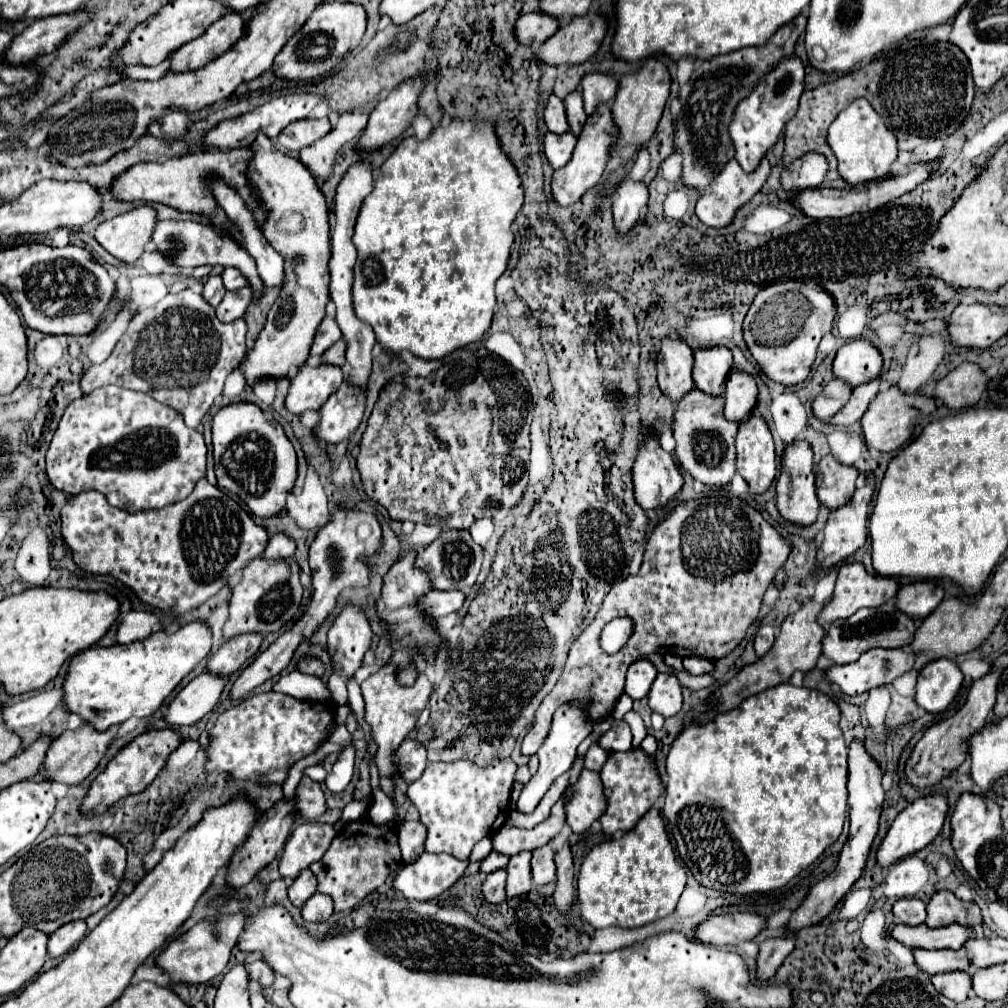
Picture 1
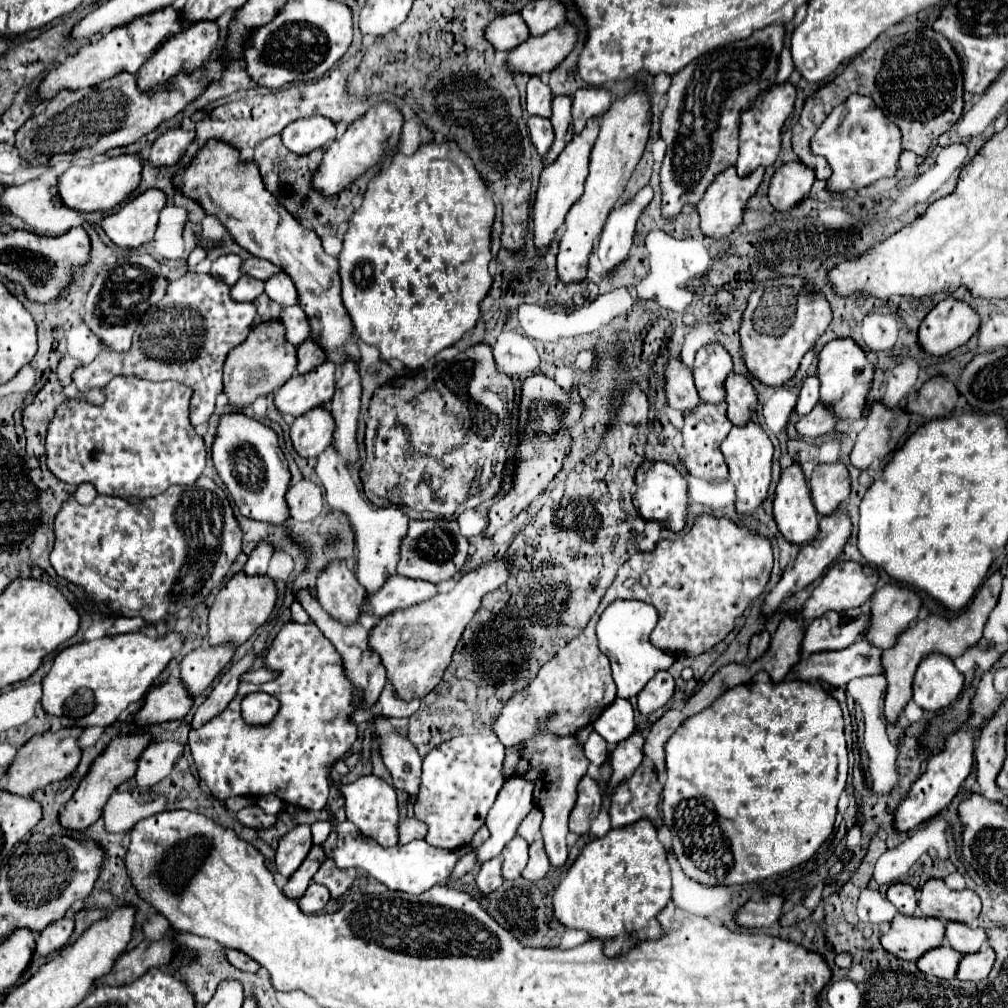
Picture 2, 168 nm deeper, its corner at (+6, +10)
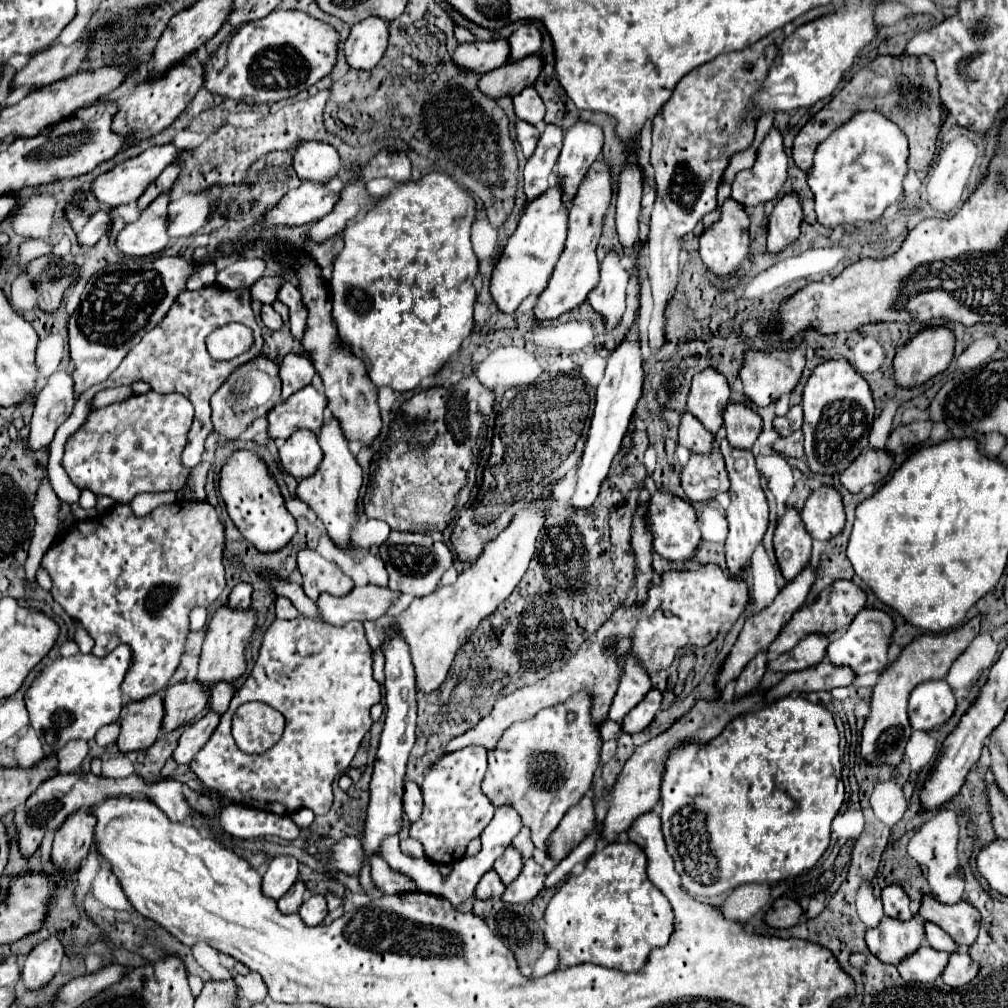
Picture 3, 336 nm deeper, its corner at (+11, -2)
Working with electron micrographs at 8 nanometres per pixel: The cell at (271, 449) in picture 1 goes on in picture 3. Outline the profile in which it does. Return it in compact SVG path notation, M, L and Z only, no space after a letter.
M237 449L225 461L219 473L219 495L225 501L227 513L243 537L259 551L283 549L297 531L293 515L285 509L285 499L279 485L269 475L265 461L247 449Z

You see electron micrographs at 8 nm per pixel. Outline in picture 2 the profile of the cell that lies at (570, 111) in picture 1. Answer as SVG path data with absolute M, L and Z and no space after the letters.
M562 95L554 97L550 121L554 127L554 141L542 159L544 167L548 167L550 163L556 161L556 157L562 153L562 149L566 147L566 143L570 143L570 139L574 135L570 131L570 123L572 123L572 99L570 97L562 97Z

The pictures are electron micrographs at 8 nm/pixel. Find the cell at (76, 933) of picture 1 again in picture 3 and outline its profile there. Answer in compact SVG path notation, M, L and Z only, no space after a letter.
M49 937L33 947L27 955L21 979L27 989L39 989L47 985L53 975L59 971L61 961L65 957L65 949L57 937Z

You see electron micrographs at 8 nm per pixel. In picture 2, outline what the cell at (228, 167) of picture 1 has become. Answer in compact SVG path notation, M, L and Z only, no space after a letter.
M210 141L198 151L196 159L174 177L174 181L184 181L182 193L200 201L206 213L218 215L240 247L248 249L254 257L272 261L292 277L298 289L300 307L310 321L310 339L326 351L326 361L336 365L354 361L360 367L358 339L354 335L352 319L342 303L338 259L324 253L320 237L312 229L306 229L294 215L274 203L274 195L262 187L258 167L240 163L238 149L232 149L228 143Z

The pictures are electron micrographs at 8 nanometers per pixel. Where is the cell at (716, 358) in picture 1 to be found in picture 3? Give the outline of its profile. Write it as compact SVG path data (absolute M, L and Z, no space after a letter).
M707 367L693 377L687 409L707 431L717 433L723 427L723 411L729 403L729 383L715 367Z

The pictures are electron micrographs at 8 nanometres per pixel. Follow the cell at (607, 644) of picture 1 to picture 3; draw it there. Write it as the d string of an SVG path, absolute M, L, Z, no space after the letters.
M617 637L607 639L607 649L615 657L621 675L619 675L619 689L613 697L611 709L609 709L609 719L613 721L623 721L623 717L647 695L651 689L649 675L641 661L633 653L613 653L617 643Z

